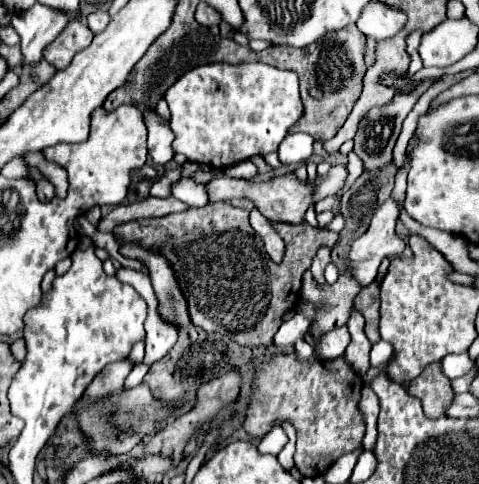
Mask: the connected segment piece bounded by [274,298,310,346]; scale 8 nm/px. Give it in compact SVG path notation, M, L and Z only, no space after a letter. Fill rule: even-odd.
M300 298L300 300L296 302L296 308L294 308L294 316L292 316L292 320L284 322L284 324L280 326L280 330L276 332L274 342L276 342L278 346L294 346L294 342L296 342L298 338L304 338L304 334L306 334L310 322L308 322L306 314L300 312L300 306L302 306L302 304L304 304L304 300Z

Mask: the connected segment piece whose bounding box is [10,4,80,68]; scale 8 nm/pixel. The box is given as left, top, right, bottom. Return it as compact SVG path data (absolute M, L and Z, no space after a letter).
M34 4L28 10L14 12L12 14L12 28L20 36L20 50L22 50L22 68L34 66L42 60L42 50L46 44L50 44L60 30L64 30L68 20L77 20L78 14L56 14L54 10L48 10L48 6Z

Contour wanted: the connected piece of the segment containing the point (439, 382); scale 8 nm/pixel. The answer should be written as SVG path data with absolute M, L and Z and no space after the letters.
M440 362L428 364L418 378L406 384L406 392L410 396L416 396L422 402L424 414L432 418L444 416L444 406L448 406L448 402L452 402L454 398L450 380L442 374Z

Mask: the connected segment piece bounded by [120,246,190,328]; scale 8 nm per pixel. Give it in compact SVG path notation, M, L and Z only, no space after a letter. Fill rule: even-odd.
M128 246L128 250L120 250L126 258L140 260L150 270L150 280L156 292L156 298L160 302L160 314L168 318L168 322L176 322L176 326L188 326L188 308L186 298L180 294L180 288L176 288L176 278L172 274L172 268L160 254L144 254L144 250L136 250L136 246Z

